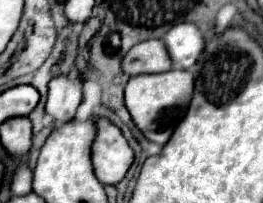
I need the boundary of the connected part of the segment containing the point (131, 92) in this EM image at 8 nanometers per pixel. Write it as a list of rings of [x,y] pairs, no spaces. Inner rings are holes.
[[[170,70],[162,74],[132,76],[126,84],[126,108],[140,132],[156,144],[166,144],[176,124],[182,120],[194,90],[194,76],[188,70]]]

